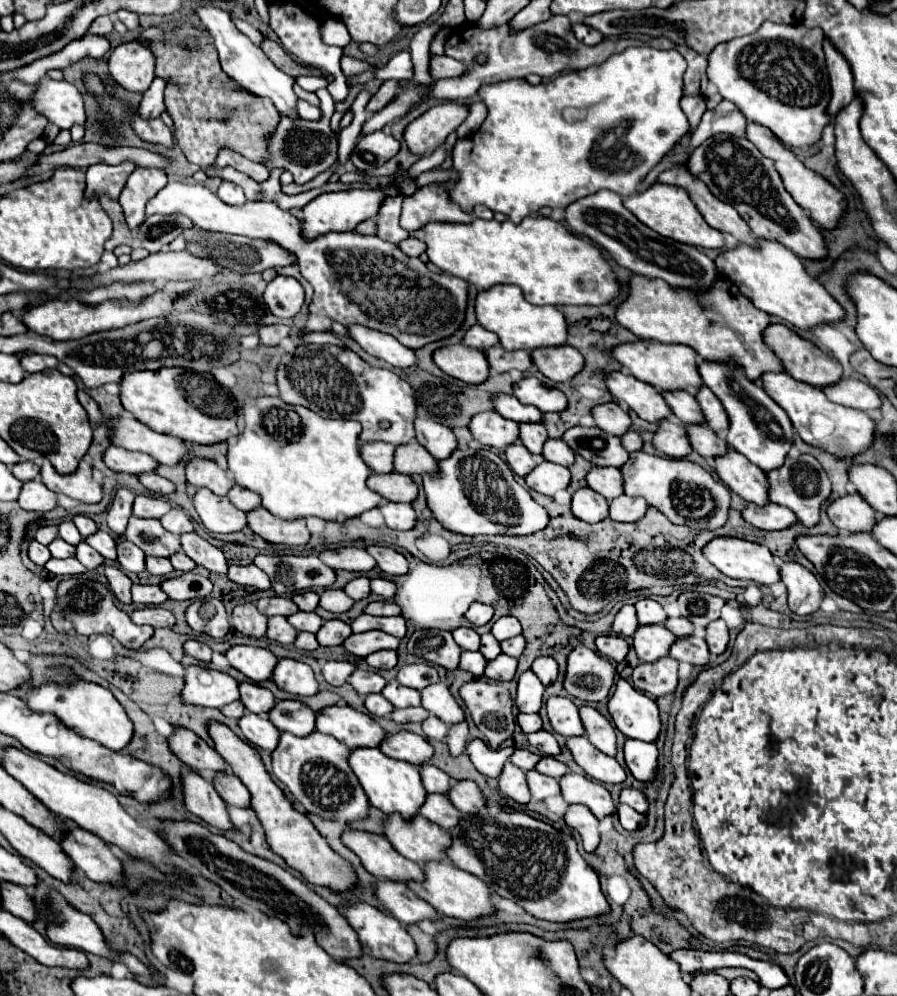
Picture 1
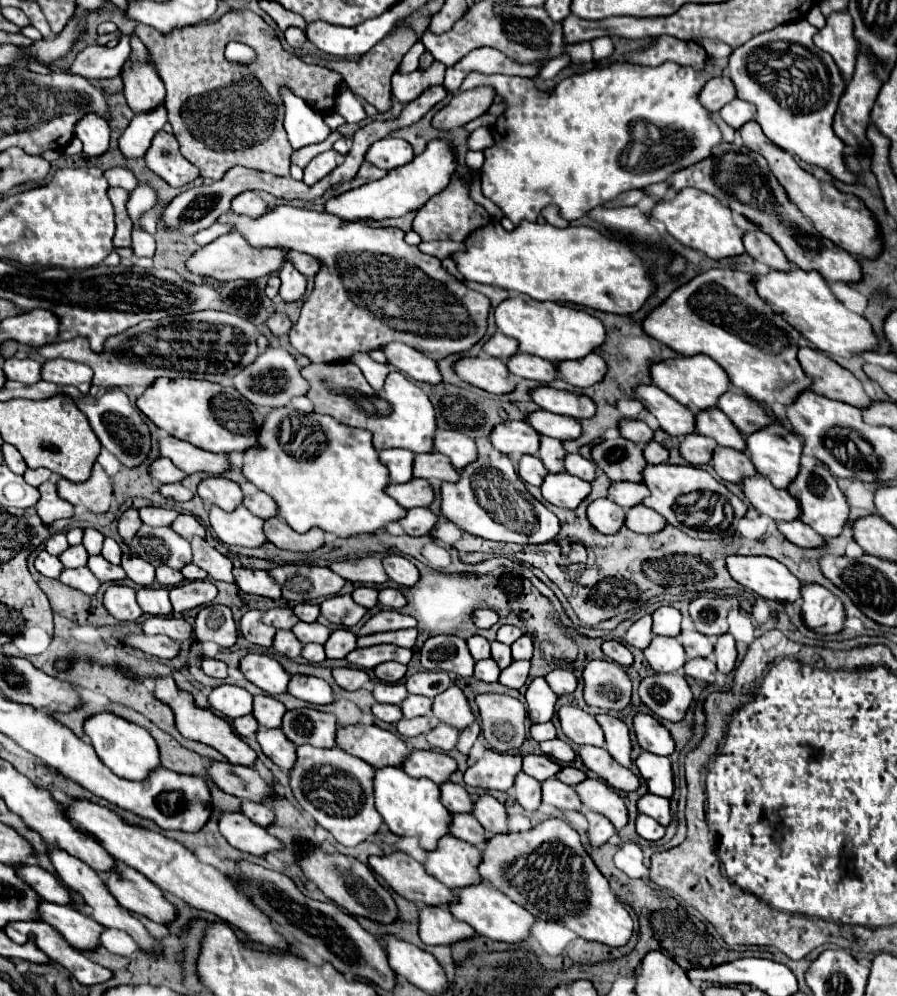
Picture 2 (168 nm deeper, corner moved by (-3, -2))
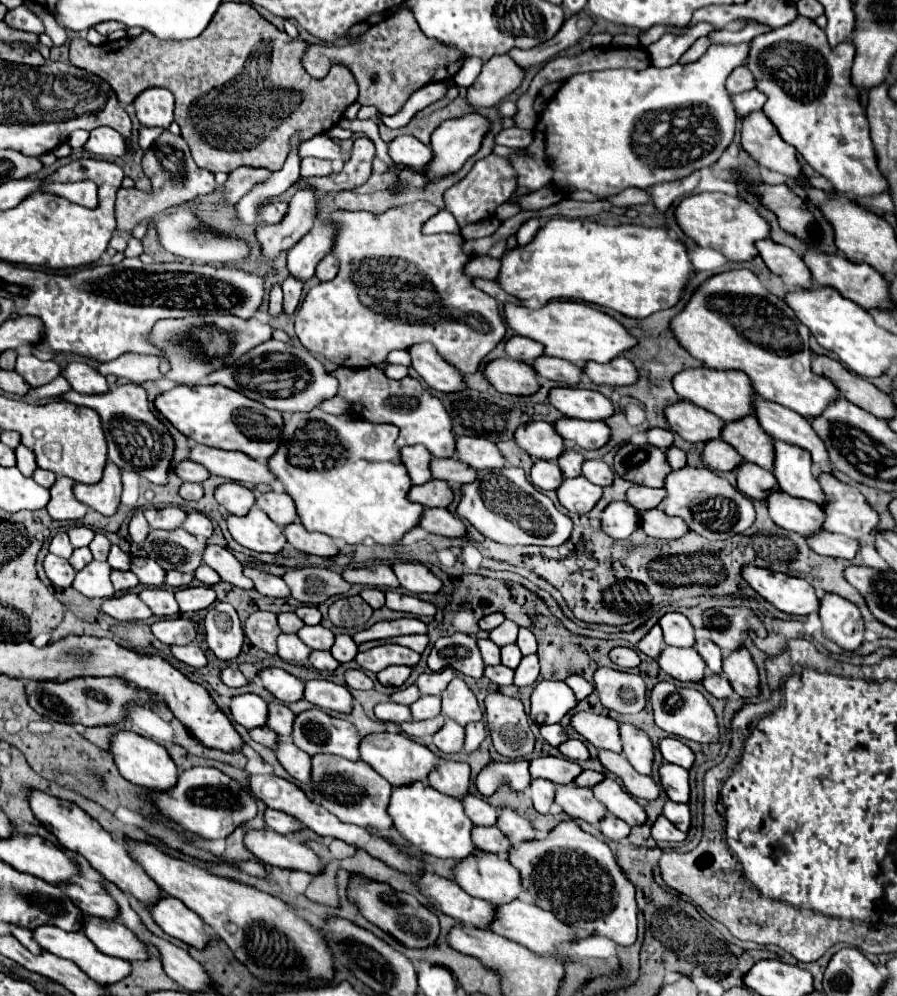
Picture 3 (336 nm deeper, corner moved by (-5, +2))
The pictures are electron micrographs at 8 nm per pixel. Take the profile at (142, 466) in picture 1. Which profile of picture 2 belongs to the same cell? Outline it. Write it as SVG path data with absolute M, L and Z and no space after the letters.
M156 457L150 463L150 477L158 483L178 483L186 477L186 473L182 473L170 459L166 457Z

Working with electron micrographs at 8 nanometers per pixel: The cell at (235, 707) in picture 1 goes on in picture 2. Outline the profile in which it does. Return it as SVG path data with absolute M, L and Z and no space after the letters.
M242 715L242 717L234 719L234 729L240 735L254 735L258 729L258 721L252 715Z

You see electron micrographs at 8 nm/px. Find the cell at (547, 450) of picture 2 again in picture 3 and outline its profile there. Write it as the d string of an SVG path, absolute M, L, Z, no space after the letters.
M572 449L562 453L558 459L558 465L560 465L564 477L580 477L582 475L582 463L584 463L584 457Z

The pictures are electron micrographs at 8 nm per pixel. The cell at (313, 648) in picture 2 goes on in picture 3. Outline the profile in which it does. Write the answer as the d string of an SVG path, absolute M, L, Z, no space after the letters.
M320 651L320 653L312 653L312 655L310 655L310 665L312 665L316 671L324 671L324 669L334 671L340 663L338 663L330 653Z

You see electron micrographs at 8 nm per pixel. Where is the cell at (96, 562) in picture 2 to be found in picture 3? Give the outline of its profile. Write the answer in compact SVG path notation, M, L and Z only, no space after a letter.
M112 571L112 583L114 583L114 589L120 593L120 591L128 591L128 589L134 589L140 585L138 577L132 573L132 571L124 571L124 573L118 573L118 571Z

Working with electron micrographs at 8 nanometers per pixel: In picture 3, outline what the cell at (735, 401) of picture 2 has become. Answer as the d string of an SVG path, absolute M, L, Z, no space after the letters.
M756 397L754 415L770 437L810 451L812 461L820 465L820 473L834 471L834 465L828 459L826 445L816 435L810 421L804 421L804 417L800 417L798 413L792 413L790 409L784 409L782 405L776 405L772 401L764 401L762 397Z

